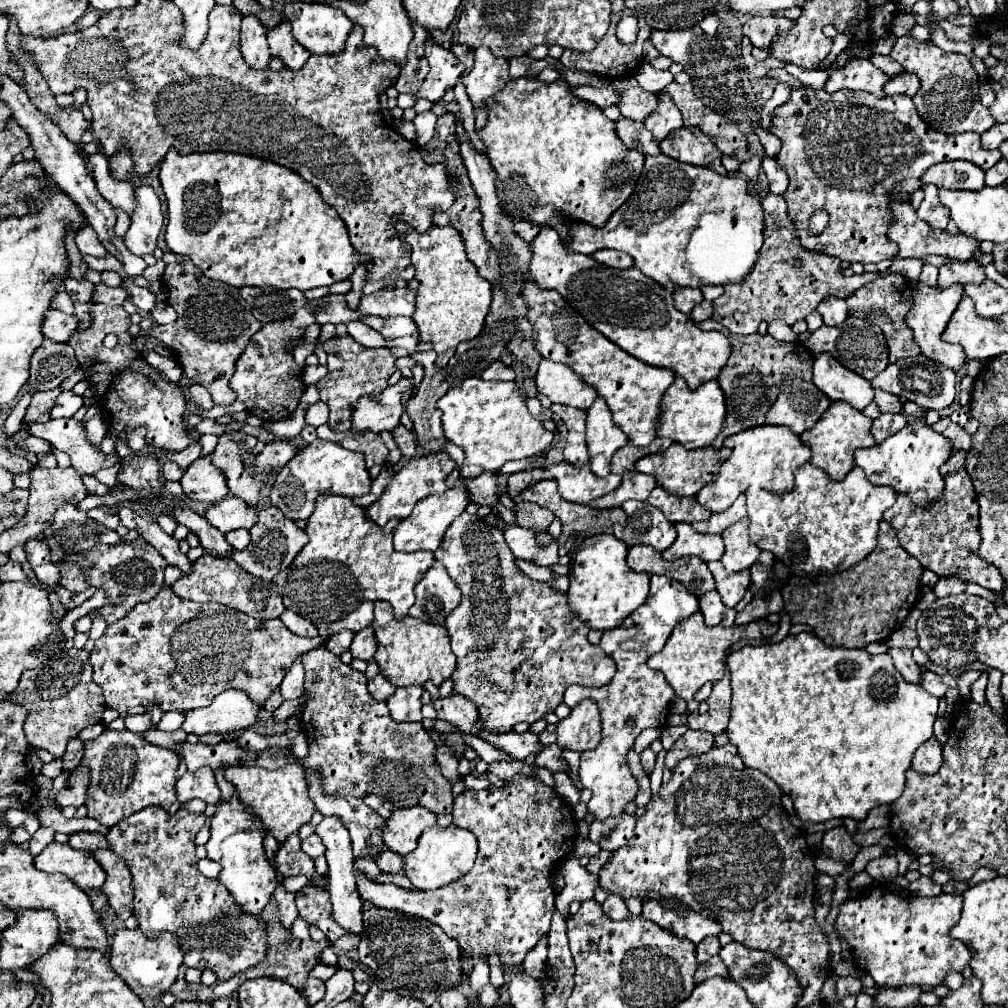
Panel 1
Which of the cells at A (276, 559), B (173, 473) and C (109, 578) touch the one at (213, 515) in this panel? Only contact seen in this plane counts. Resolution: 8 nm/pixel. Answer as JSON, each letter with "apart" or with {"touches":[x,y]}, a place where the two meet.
{"A":{"touches":[257,520]},"B":"apart","C":"apart"}

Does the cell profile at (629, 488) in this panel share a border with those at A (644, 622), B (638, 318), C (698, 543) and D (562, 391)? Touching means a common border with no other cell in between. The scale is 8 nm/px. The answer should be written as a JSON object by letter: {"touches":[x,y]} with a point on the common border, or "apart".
{"A":"apart","B":"apart","C":"apart","D":"apart"}

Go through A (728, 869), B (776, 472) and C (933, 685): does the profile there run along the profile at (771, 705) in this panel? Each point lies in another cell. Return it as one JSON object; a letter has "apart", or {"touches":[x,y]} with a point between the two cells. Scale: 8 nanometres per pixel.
{"A":{"touches":[756,768]},"B":"apart","C":{"touches":[928,692]}}

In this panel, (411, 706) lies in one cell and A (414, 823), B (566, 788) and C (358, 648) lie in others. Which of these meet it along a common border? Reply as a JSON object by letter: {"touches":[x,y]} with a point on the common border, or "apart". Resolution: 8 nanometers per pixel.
{"A":"apart","B":"apart","C":"apart"}

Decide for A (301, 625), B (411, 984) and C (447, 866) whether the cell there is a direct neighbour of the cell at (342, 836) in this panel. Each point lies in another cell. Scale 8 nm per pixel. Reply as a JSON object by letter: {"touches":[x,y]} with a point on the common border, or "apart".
{"A":"apart","B":{"touches":[361,917]},"C":"apart"}

